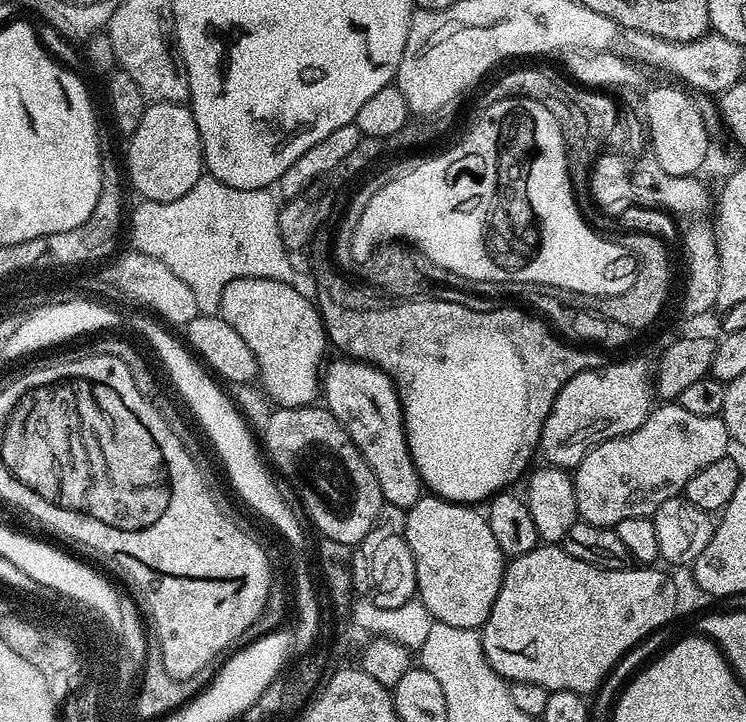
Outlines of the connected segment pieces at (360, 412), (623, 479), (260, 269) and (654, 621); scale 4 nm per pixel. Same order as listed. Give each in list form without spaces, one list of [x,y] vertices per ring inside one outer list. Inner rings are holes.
[[[351,358],[338,359],[329,359],[322,372],[323,407],[332,412],[336,421],[348,431],[354,446],[358,446],[370,470],[374,470],[384,503],[410,509],[420,500],[422,481],[408,449],[404,410],[400,407],[396,386],[377,365]]]
[[[664,402],[653,407],[646,422],[642,422],[638,430],[625,436],[615,436],[591,448],[586,458],[582,458],[582,462],[574,469],[579,519],[599,528],[615,528],[622,518],[651,517],[658,506],[662,506],[662,502],[681,495],[686,482],[690,482],[698,470],[706,470],[710,462],[718,462],[718,458],[729,455],[728,444],[730,437],[723,415],[701,418],[698,414],[690,414],[690,410],[686,410],[679,402]]]
[[[202,178],[189,192],[182,194],[182,198],[174,198],[174,202],[144,200],[130,212],[133,249],[150,254],[150,258],[158,258],[158,262],[166,262],[166,266],[170,266],[170,270],[174,270],[174,274],[178,274],[178,278],[194,290],[201,316],[217,315],[222,290],[238,278],[270,278],[287,284],[294,282],[294,271],[289,267],[287,257],[288,248],[282,242],[282,234],[278,234],[278,200],[272,194],[267,188],[238,190],[217,180]]]
[[[541,543],[526,554],[511,557],[504,569],[504,577],[502,578],[502,586],[498,590],[498,598],[486,618],[484,627],[479,629],[482,650],[489,666],[508,682],[513,680],[534,682],[538,686],[547,688],[549,692],[570,690],[581,694],[595,693],[604,683],[604,680],[607,679],[612,669],[616,667],[616,664],[637,643],[646,639],[652,633],[661,631],[665,627],[663,624],[677,615],[672,577],[667,571],[659,572],[658,569],[659,567],[656,566],[629,566],[618,570],[602,570],[598,566],[590,566],[590,562],[578,562],[578,558],[570,558],[570,554],[566,554],[564,547],[557,546],[555,543]]]

